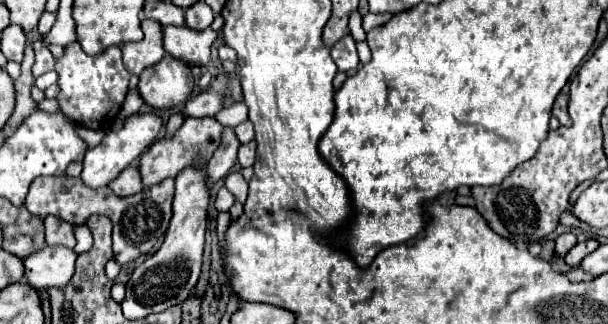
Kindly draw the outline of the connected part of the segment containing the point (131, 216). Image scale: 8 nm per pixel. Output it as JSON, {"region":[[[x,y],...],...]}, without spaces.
{"region":[[[40,177],[32,181],[32,187],[26,195],[24,207],[38,217],[56,215],[70,225],[84,225],[90,215],[106,215],[114,223],[114,259],[124,265],[136,257],[150,253],[158,241],[164,237],[170,217],[172,217],[172,197],[174,197],[174,179],[164,179],[158,185],[148,187],[142,193],[130,197],[116,197],[108,187],[90,189],[80,183],[80,177]]]}

